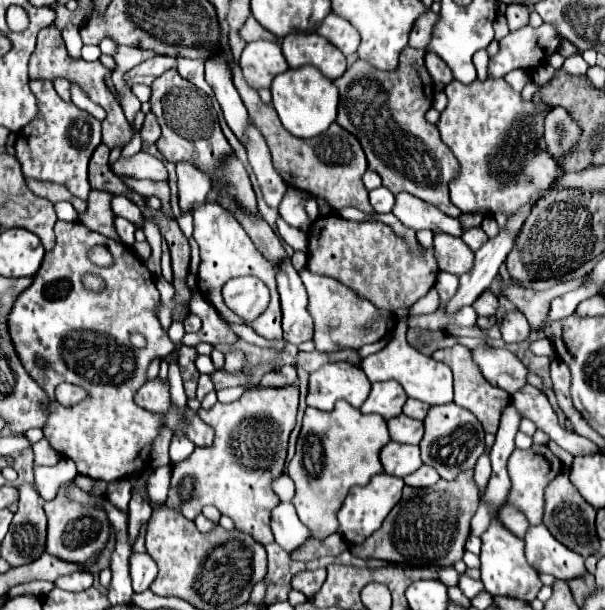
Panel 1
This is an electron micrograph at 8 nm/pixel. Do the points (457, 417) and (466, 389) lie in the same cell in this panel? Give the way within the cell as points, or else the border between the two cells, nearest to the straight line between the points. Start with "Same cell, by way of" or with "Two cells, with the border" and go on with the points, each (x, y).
Two cells, with the border (454, 401), (458, 406), (469, 410), (476, 416), (480, 424), (482, 424), (485, 433)

